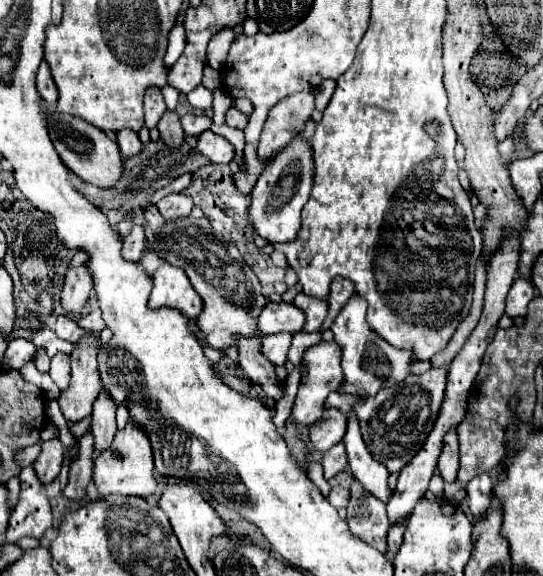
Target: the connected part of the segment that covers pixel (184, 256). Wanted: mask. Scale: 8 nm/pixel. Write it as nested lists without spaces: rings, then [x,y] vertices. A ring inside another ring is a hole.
[[[175,218],[173,222],[167,222],[163,232],[155,238],[155,254],[165,262],[183,268],[197,294],[203,298],[203,312],[197,316],[197,326],[211,348],[221,350],[233,346],[235,334],[247,338],[257,334],[257,316],[267,302],[261,294],[261,284],[239,254],[237,246],[213,234],[209,218]]]

